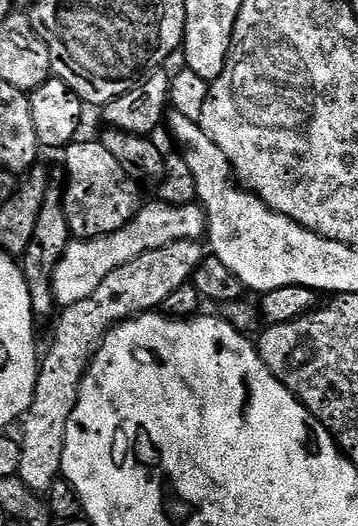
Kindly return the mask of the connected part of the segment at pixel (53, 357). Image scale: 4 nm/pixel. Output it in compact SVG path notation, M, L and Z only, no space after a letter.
M183 239L150 249L126 265L118 265L86 301L63 308L55 320L56 332L48 352L43 352L36 372L36 388L32 404L22 416L24 428L18 432L22 461L20 480L32 491L46 493L54 480L61 478L62 445L66 441L66 425L74 413L78 401L80 382L88 371L88 364L96 356L96 351L104 336L137 315L147 315L160 309L163 302L175 290L189 283L192 274L202 266L206 258L206 247L195 239Z

